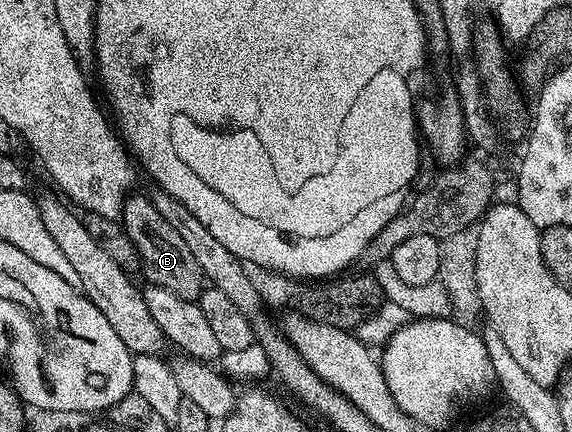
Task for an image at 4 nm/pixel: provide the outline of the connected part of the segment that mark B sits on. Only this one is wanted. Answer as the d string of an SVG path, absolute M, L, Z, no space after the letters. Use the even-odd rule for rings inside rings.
M131 193L122 206L120 221L122 229L128 232L132 244L136 244L138 249L138 255L142 261L141 277L146 277L145 281L149 285L164 288L168 292L172 292L172 296L180 296L185 302L198 302L204 289L204 275L200 264L196 264L196 256L192 256L188 244L184 244L184 236L180 236L180 232L176 232L176 228L172 228L172 224L168 224L168 220L164 220L164 216L160 216L160 212L156 212L153 201L147 195L145 198L142 194Z

